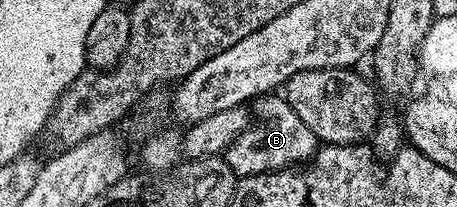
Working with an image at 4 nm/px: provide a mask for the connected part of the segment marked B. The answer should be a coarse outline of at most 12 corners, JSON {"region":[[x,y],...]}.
{"region":[[279,94],[225,153],[236,177],[310,161],[317,139]]}

